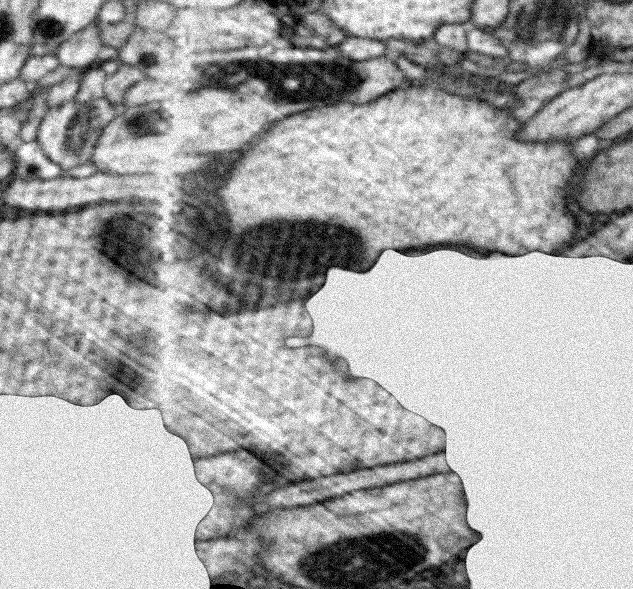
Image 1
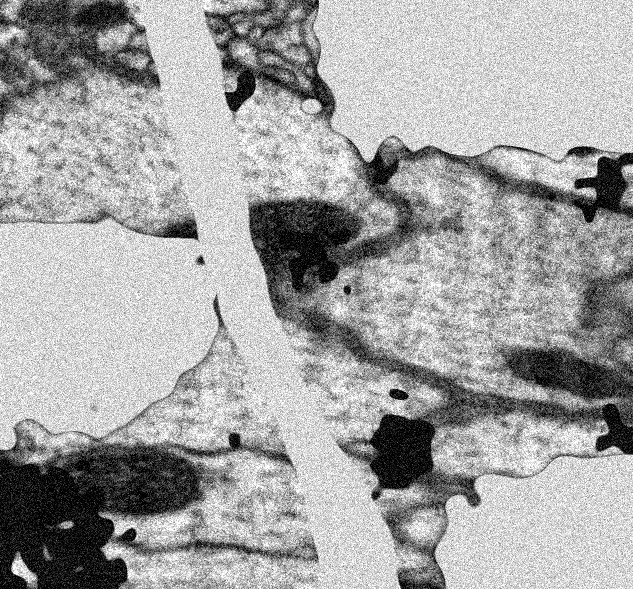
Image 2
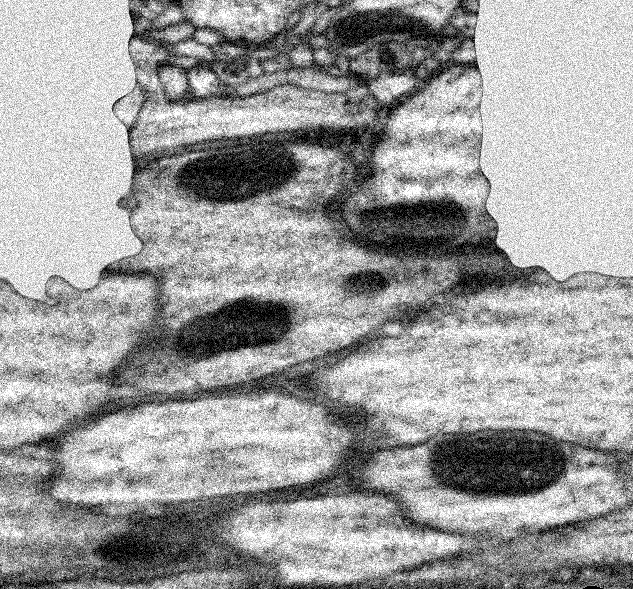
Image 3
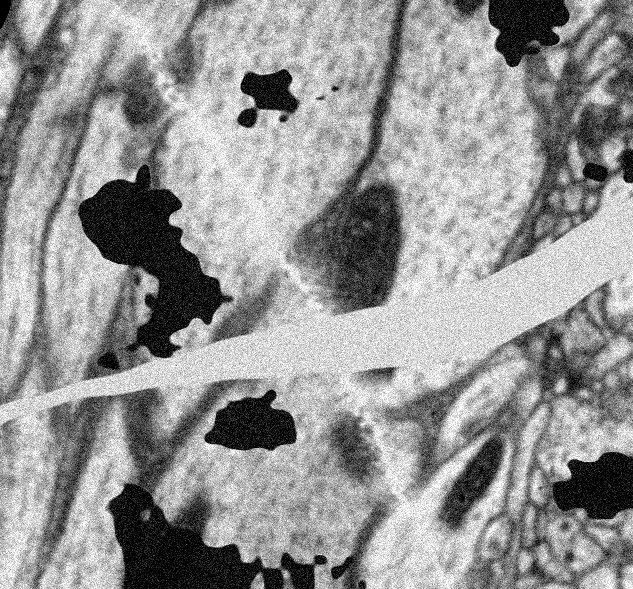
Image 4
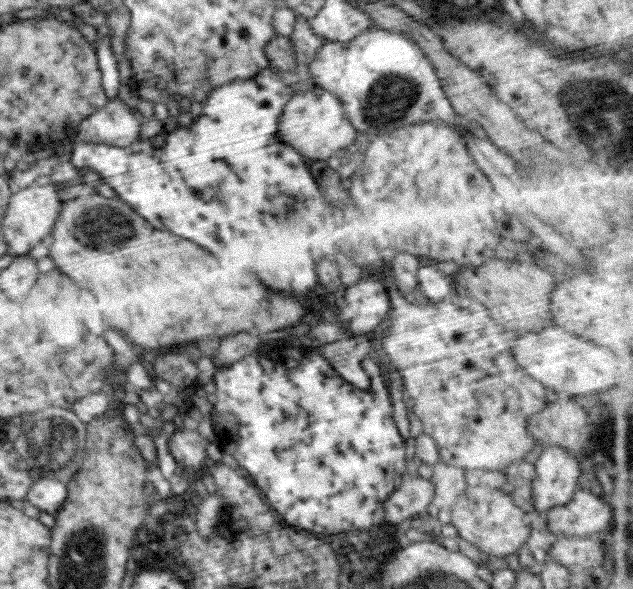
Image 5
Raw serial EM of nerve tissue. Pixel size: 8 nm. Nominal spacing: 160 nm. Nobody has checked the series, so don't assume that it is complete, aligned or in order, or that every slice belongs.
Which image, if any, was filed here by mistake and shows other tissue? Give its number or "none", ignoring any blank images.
5

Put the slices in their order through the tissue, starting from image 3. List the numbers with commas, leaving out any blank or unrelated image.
3, 2, 4, 1

